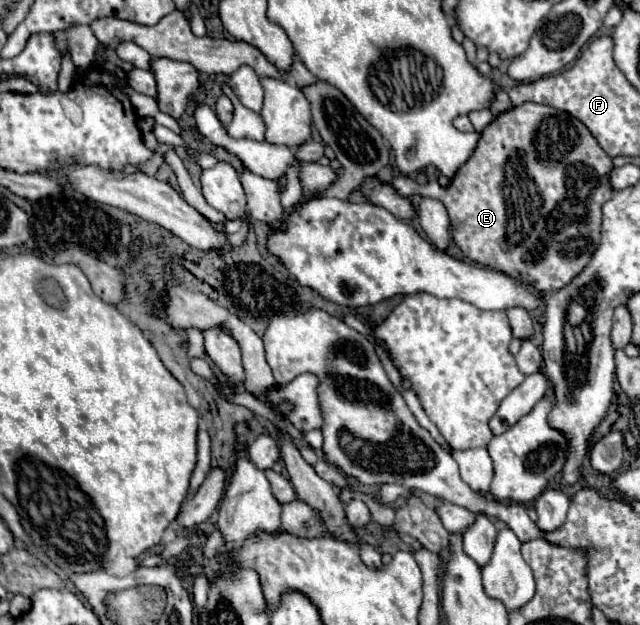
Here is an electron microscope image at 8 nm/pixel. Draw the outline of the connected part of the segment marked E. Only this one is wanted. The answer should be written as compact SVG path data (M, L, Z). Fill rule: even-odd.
M524 102L502 112L484 128L480 146L476 146L470 160L456 172L448 188L438 186L436 180L422 186L410 176L396 176L390 184L408 198L418 194L442 200L450 216L452 238L470 260L514 276L540 292L556 292L584 270L600 246L602 204L612 198L608 178L612 168L612 158L578 118L546 104ZM532 180L542 196L532 196Z

